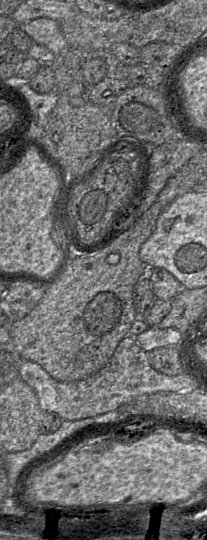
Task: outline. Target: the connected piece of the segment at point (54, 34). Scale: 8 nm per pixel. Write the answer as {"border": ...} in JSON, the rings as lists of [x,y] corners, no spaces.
{"border":[[[37,18],[18,27],[22,27],[35,44],[48,48],[55,57],[61,56],[68,48],[60,23],[53,19]]]}

